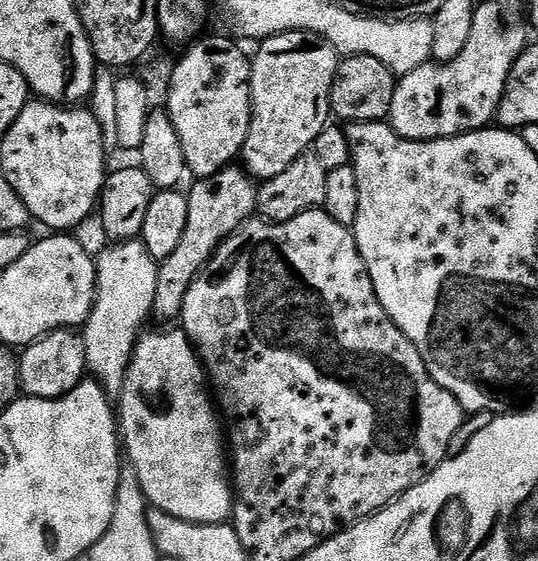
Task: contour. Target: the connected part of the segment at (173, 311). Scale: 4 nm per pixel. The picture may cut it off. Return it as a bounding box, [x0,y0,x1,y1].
[151,166,258,322]

